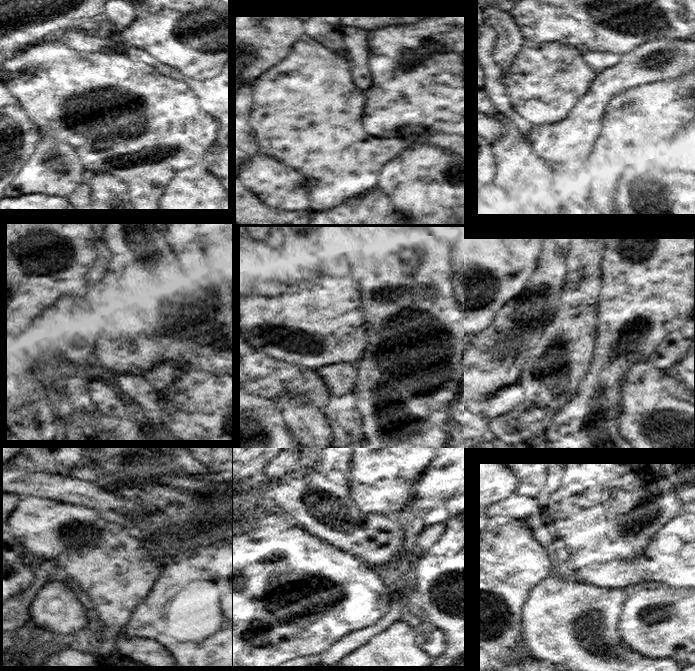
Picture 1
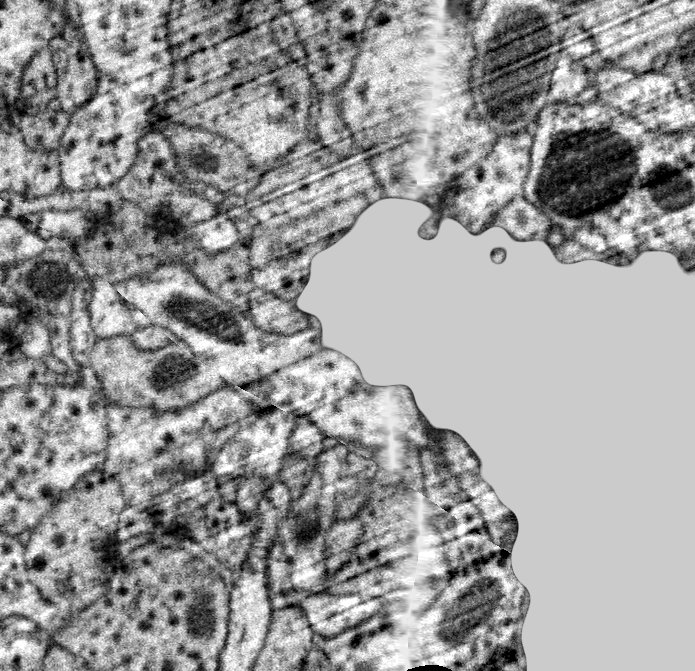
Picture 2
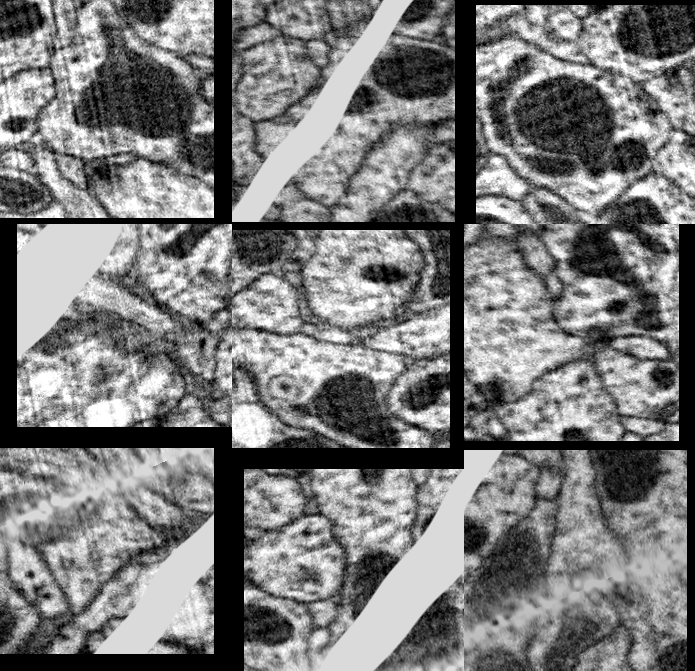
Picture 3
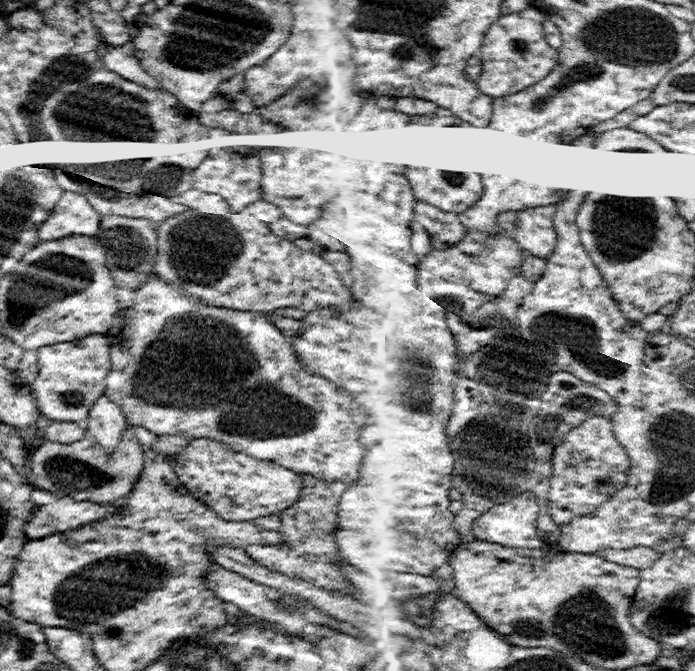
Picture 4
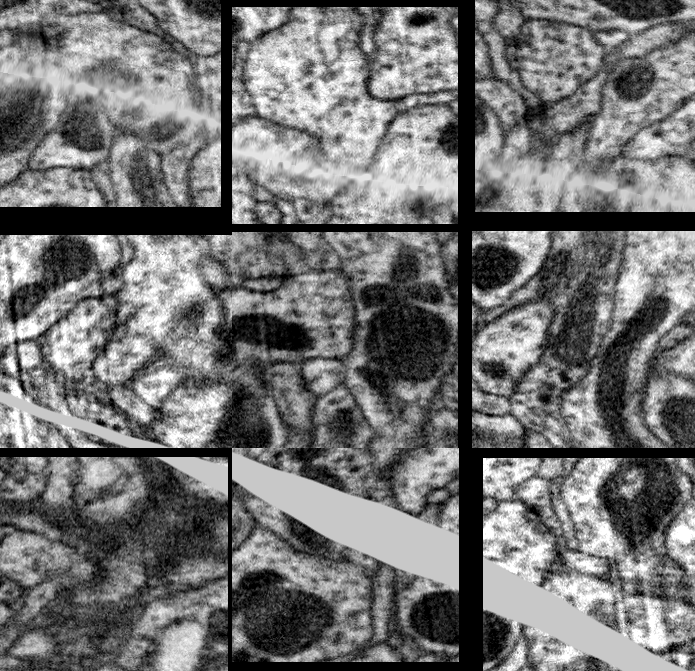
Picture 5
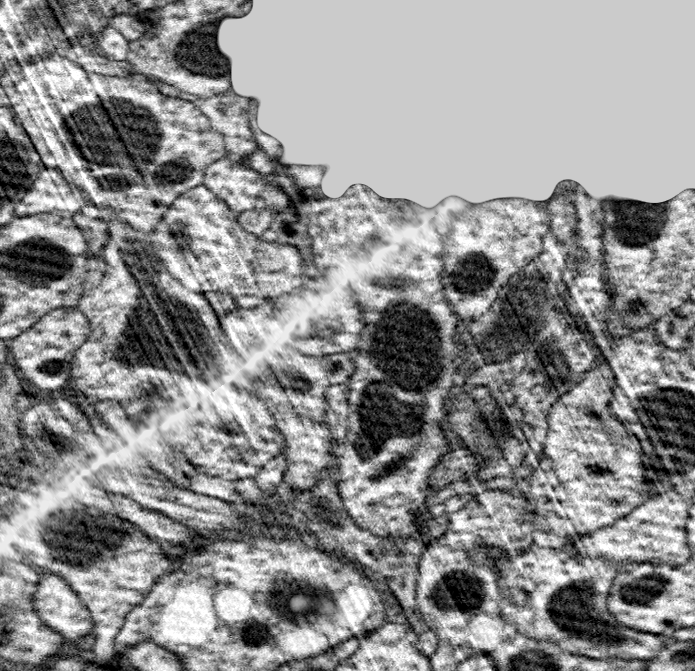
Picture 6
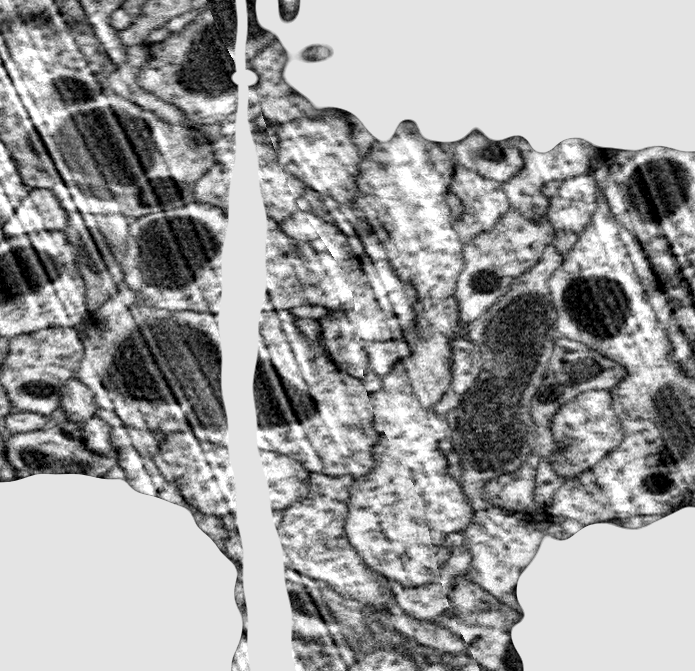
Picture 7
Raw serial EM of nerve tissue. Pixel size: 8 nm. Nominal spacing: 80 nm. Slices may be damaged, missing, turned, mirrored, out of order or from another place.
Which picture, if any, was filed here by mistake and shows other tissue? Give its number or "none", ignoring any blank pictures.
2

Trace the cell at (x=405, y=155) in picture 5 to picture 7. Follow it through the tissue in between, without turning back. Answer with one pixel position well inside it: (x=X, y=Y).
(x=494, y=156)

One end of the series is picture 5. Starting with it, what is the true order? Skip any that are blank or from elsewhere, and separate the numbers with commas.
5, 1, 6, 3, 4, 7

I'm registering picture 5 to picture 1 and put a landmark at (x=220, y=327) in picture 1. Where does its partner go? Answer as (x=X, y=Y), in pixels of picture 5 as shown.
(x=218, y=340)

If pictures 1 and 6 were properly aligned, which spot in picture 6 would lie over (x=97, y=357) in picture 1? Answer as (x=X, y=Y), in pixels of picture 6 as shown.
(x=71, y=378)

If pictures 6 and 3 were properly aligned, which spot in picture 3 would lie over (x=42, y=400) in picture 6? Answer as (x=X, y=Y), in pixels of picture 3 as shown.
(x=3, y=153)

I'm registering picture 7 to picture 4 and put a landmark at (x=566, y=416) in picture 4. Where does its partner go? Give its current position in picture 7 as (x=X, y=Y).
(x=564, y=383)

